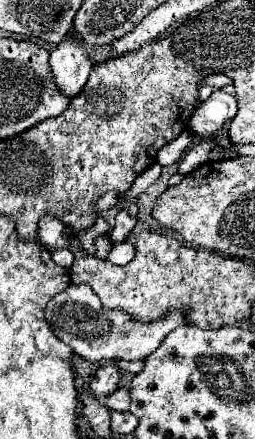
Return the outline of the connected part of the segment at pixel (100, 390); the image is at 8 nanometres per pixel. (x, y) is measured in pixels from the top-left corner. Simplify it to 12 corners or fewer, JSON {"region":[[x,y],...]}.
{"region":[[115,359],[95,371],[91,391],[97,397],[113,393],[123,377]]}

